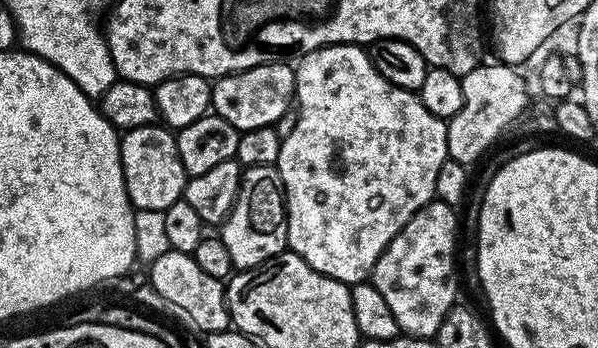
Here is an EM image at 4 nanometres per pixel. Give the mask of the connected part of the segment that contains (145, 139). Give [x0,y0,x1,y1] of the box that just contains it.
[121,122,188,212]

